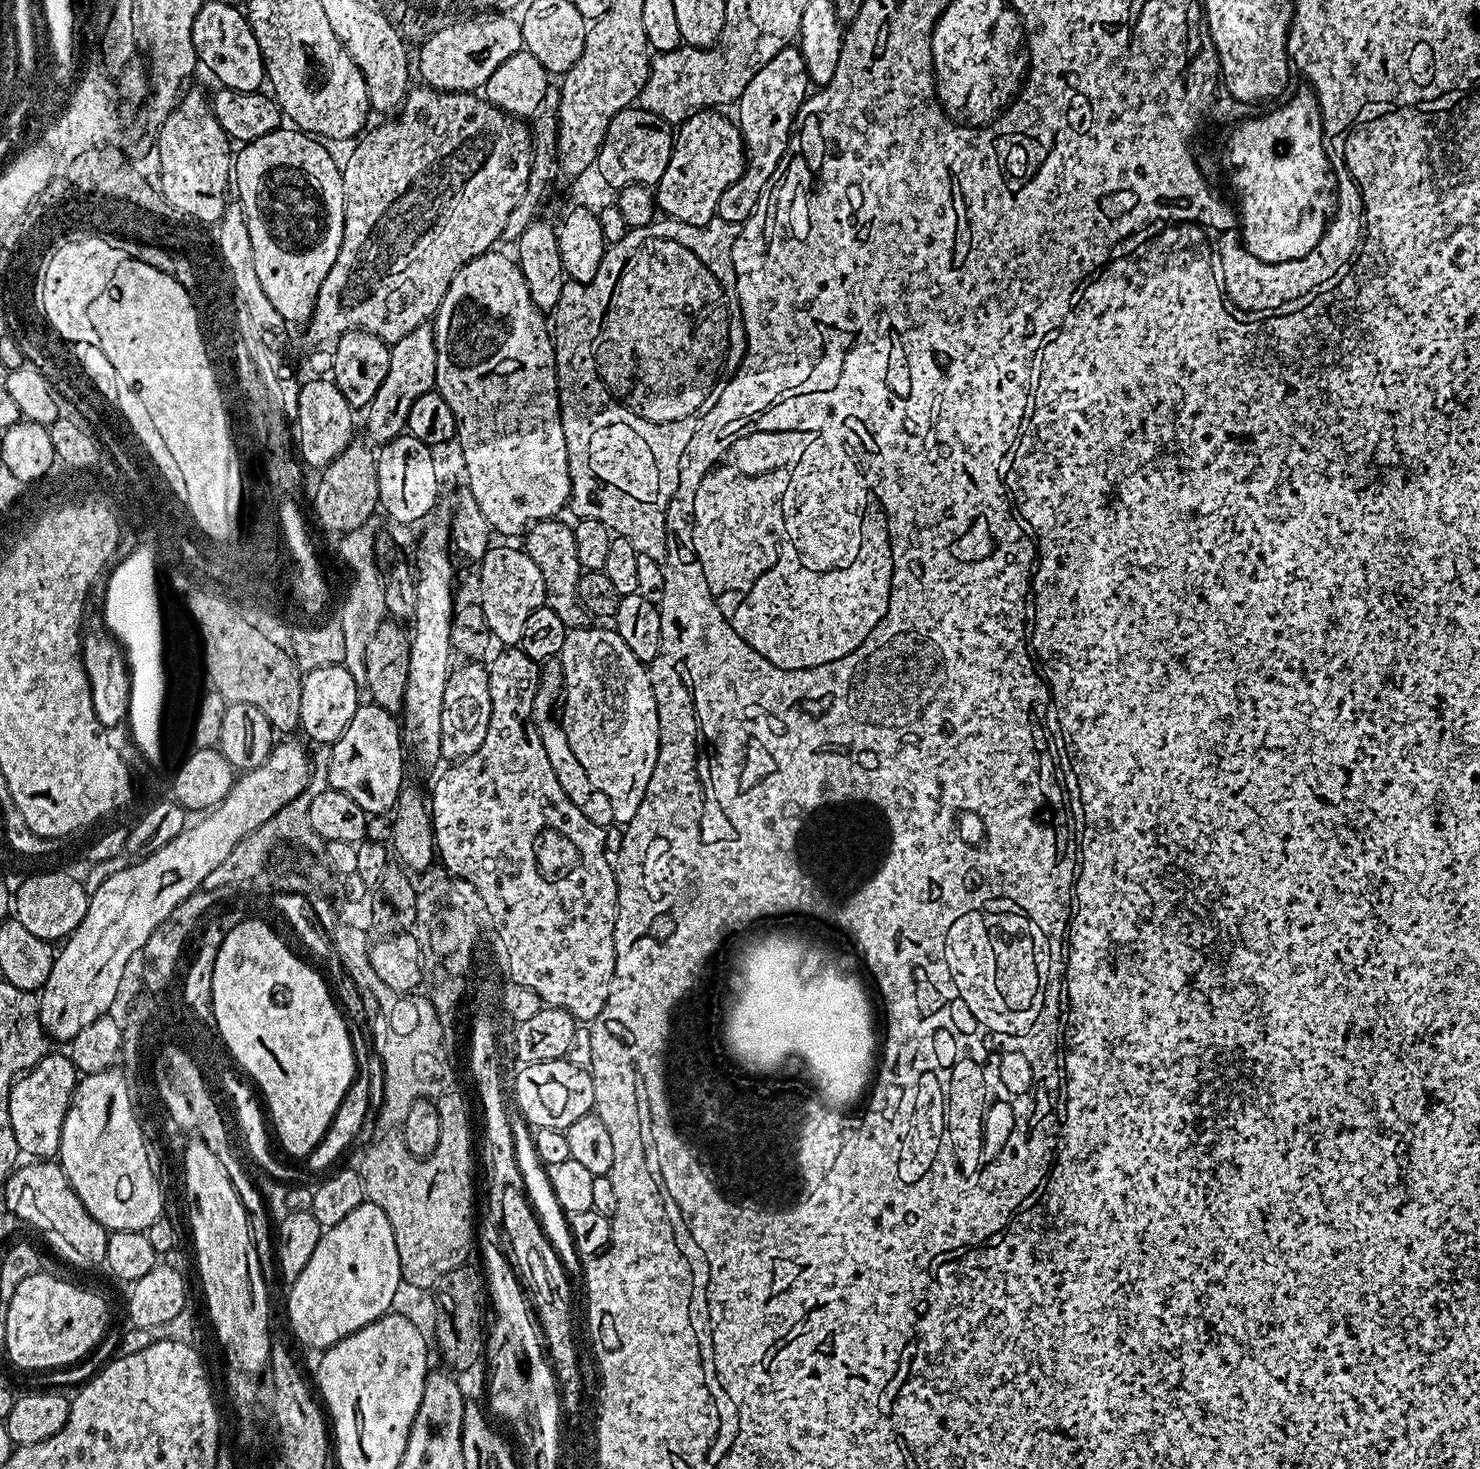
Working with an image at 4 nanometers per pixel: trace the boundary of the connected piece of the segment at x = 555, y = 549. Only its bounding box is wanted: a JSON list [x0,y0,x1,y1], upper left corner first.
[522,518,590,630]

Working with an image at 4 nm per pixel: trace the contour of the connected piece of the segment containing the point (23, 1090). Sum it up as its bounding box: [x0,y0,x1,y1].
[8,1050,78,1158]

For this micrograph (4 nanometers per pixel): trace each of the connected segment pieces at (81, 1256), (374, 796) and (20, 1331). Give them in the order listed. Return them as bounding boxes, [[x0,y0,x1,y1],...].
[[2,1162,110,1268],[328,702,406,814],[2,1270,108,1370]]

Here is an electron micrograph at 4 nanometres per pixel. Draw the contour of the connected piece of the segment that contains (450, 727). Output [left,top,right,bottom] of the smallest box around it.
[441,662,490,762]

